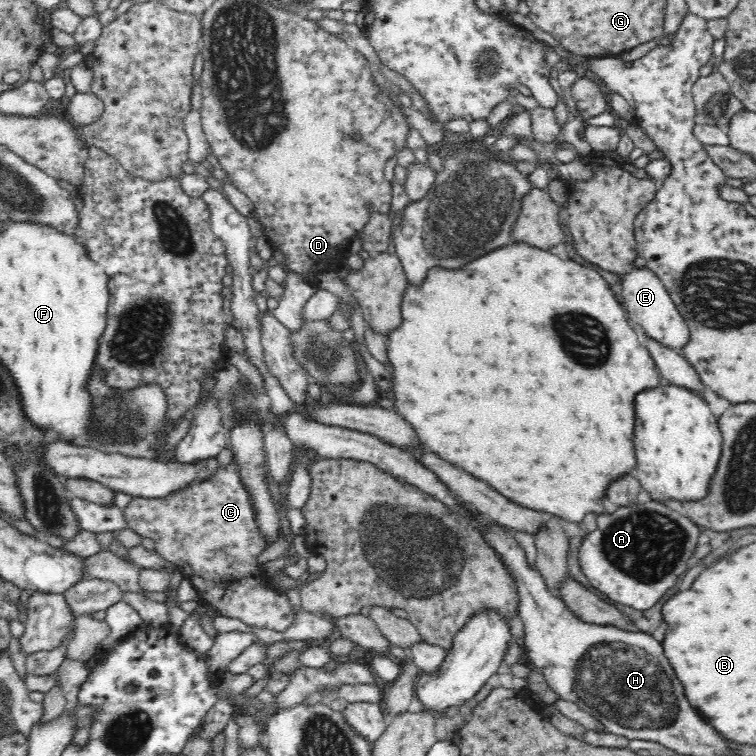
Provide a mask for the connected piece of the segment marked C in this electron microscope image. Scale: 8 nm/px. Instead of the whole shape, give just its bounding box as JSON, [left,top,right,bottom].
[124,461,296,633]

